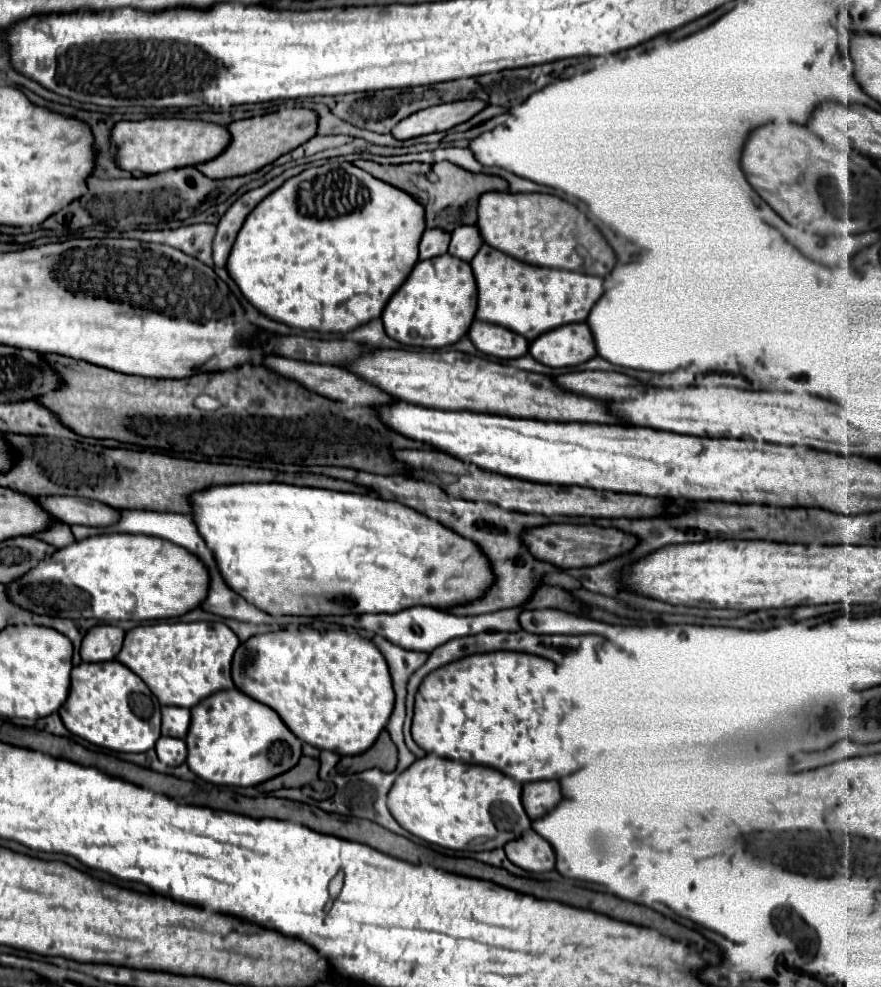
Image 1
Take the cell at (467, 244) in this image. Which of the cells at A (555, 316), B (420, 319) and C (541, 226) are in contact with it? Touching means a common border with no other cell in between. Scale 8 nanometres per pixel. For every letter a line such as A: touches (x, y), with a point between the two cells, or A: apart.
A: touches (477, 252)
B: touches (458, 258)
C: touches (480, 233)

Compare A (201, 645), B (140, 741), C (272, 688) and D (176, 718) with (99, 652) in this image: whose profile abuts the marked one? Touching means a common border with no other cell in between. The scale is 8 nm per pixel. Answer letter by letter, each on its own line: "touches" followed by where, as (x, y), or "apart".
A: touches (121, 646)
B: touches (98, 662)
C: apart
D: apart

